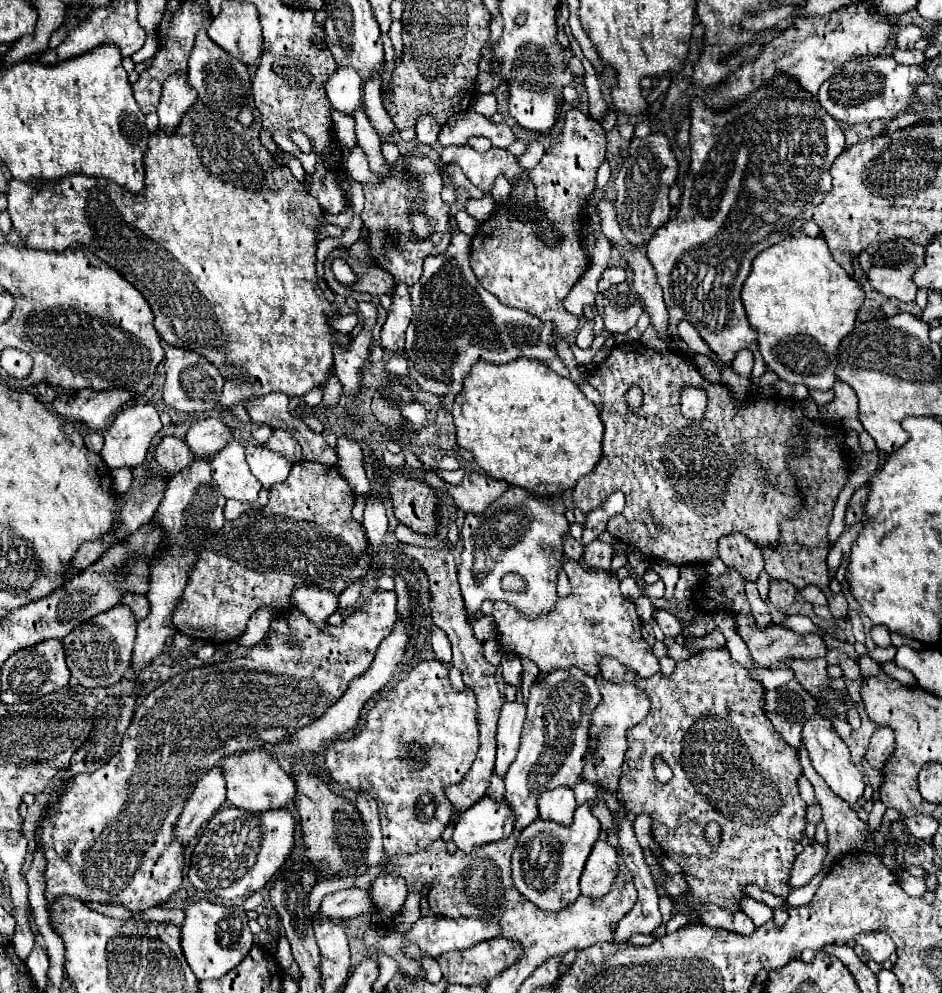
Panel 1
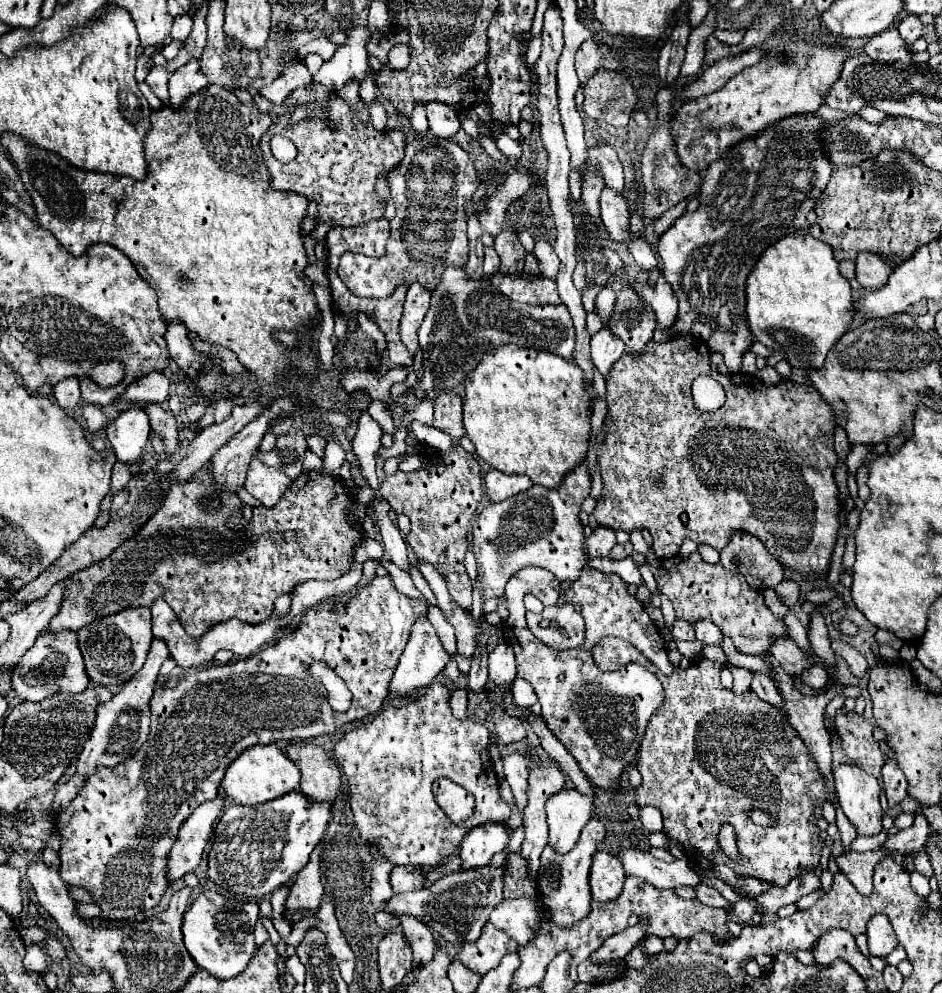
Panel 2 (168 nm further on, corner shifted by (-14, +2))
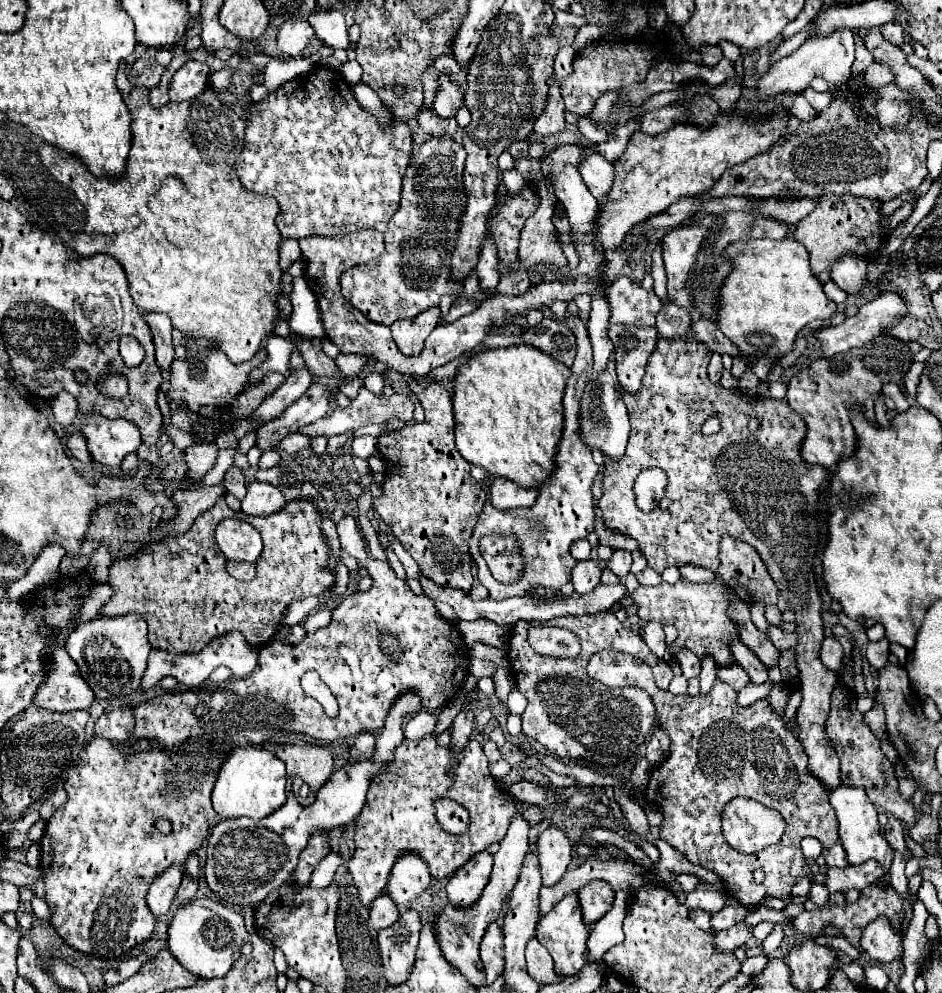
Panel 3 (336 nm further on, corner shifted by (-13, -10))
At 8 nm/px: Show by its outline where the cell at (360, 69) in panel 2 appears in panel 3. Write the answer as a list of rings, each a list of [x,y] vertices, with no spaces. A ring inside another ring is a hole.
[[[329,9],[329,11],[313,11],[307,17],[309,25],[313,27],[319,41],[333,49],[349,49],[353,43],[347,35],[347,25],[343,19],[341,9]]]

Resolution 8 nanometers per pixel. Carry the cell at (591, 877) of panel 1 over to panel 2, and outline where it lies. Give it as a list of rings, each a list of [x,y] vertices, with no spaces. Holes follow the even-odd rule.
[[[602,849],[592,859],[590,887],[594,901],[612,901],[622,893],[624,887],[624,867],[622,861],[608,849]]]

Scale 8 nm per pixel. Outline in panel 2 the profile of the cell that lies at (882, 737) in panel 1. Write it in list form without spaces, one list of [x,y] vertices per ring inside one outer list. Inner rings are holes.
[[[893,756],[882,767],[882,783],[884,783],[884,793],[888,797],[890,807],[894,807],[906,799],[906,795],[908,795],[906,793],[906,777],[898,769],[897,761]]]

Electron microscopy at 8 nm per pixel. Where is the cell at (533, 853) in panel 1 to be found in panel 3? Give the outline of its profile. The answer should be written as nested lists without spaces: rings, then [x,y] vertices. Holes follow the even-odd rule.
[[[569,893],[567,897],[563,897],[547,915],[543,915],[543,919],[539,919],[539,925],[537,925],[537,939],[551,953],[557,973],[561,975],[575,975],[587,963],[587,957],[585,957],[587,937],[589,937],[589,929],[581,919],[577,893]]]

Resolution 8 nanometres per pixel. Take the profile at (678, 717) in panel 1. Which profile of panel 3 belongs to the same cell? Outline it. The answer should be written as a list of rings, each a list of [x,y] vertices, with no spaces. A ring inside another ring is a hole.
[[[605,649],[589,659],[587,673],[591,679],[601,681],[607,687],[639,687],[649,693],[649,697],[655,703],[657,709],[657,723],[669,733],[671,737],[671,753],[669,757],[657,765],[651,773],[651,781],[647,785],[645,797],[649,803],[655,803],[663,809],[665,821],[661,825],[661,839],[667,841],[671,847],[675,847],[679,853],[687,857],[689,863],[701,865],[713,873],[717,873],[723,883],[727,893],[743,903],[745,907],[759,903],[765,897],[787,897],[791,895],[793,885],[803,879],[809,871],[805,865],[805,857],[801,851],[801,839],[805,837],[815,837],[827,847],[827,841],[837,839],[838,822],[835,819],[835,812],[829,803],[829,791],[821,783],[813,779],[807,771],[807,759],[805,751],[801,751],[801,743],[797,743],[797,737],[793,731],[785,727],[785,723],[779,719],[779,715],[771,709],[771,705],[761,699],[755,701],[749,707],[741,707],[737,703],[737,691],[731,687],[725,687],[725,683],[715,681],[713,689],[705,699],[701,695],[697,697],[687,697],[687,695],[673,695],[669,691],[657,691],[657,685],[653,681],[653,675],[649,671],[649,665],[633,655],[621,655],[619,651]],[[735,795],[755,799],[785,817],[785,833],[777,845],[771,845],[759,853],[745,855],[739,851],[733,851],[723,835],[721,835],[721,811],[729,799]],[[761,869],[765,873],[763,883],[755,883],[753,873]]]

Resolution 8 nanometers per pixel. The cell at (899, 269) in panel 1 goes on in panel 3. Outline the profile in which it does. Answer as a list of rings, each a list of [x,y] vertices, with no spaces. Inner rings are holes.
[[[851,253],[841,255],[841,259],[837,259],[829,271],[831,281],[851,295],[857,293],[863,285],[867,285],[865,273],[867,273],[867,261]]]

